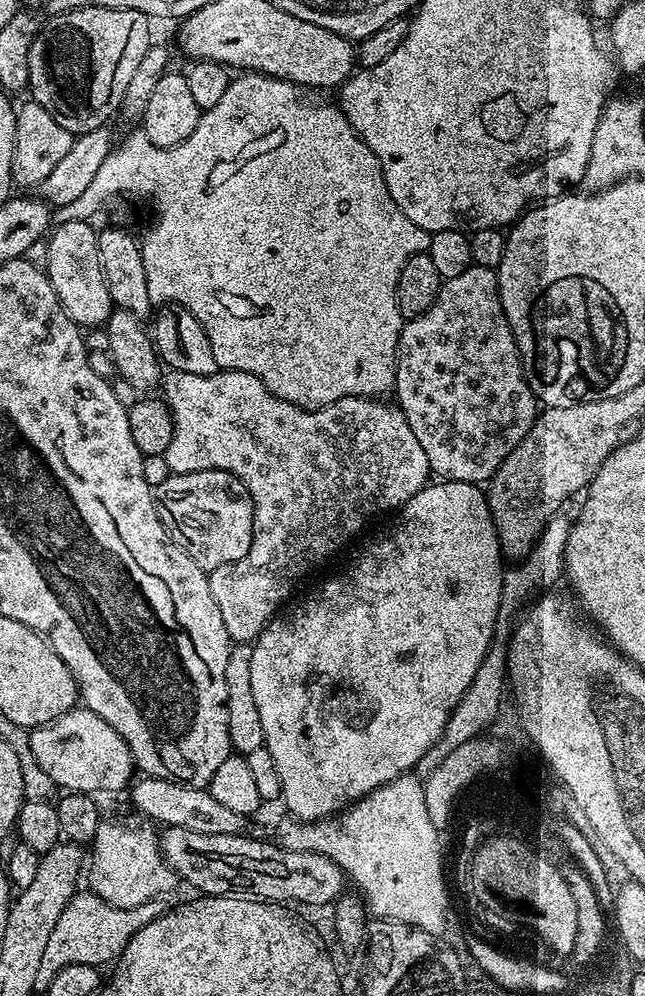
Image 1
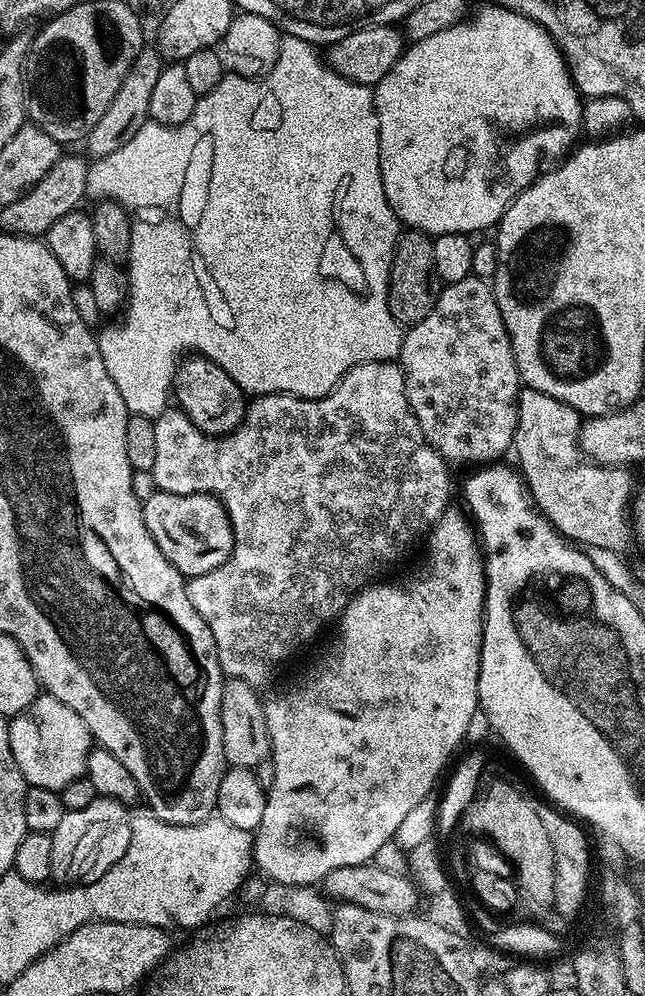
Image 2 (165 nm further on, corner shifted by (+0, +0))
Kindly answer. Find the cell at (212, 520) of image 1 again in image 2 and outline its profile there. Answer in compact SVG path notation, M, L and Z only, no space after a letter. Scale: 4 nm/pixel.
M157 490L144 505L144 525L156 537L158 550L185 578L201 576L226 562L232 553L232 523L224 503L208 492L202 494L170 494Z

